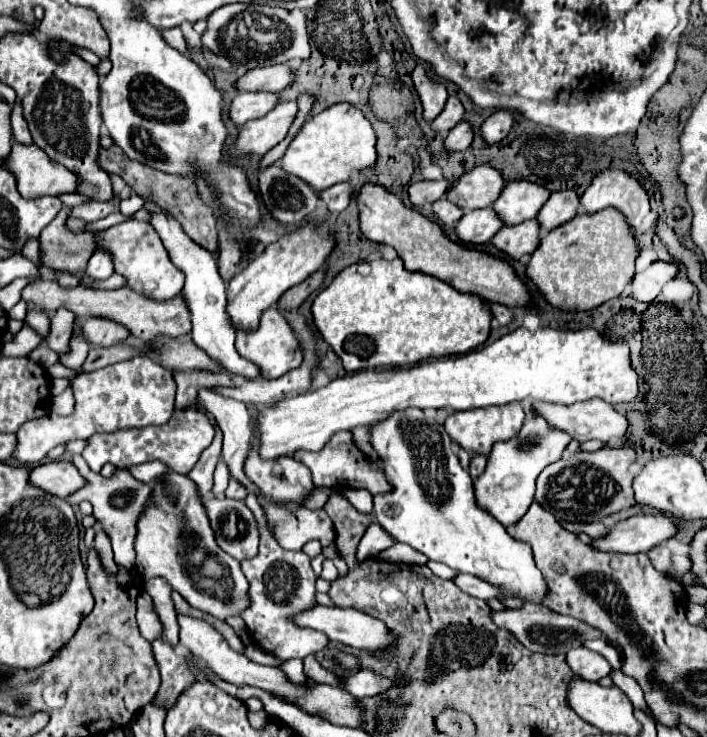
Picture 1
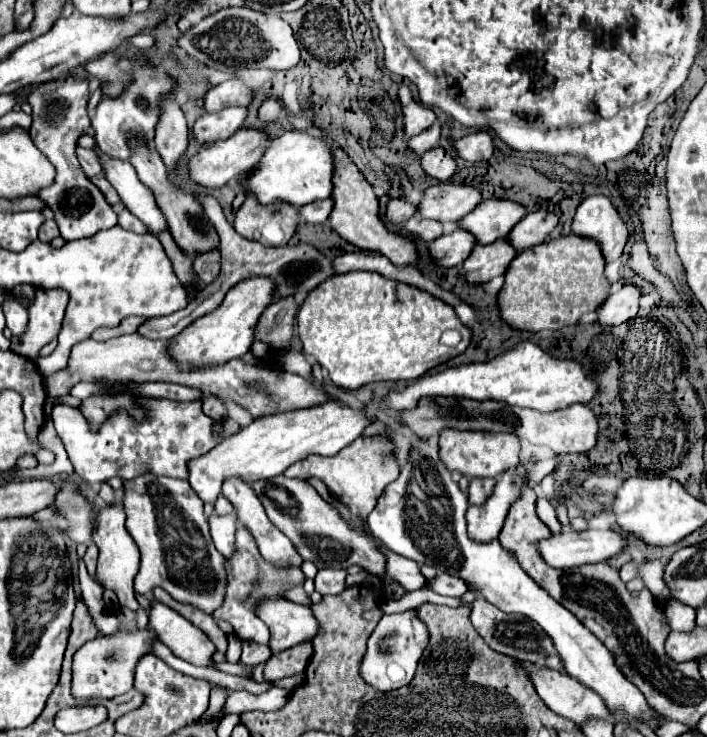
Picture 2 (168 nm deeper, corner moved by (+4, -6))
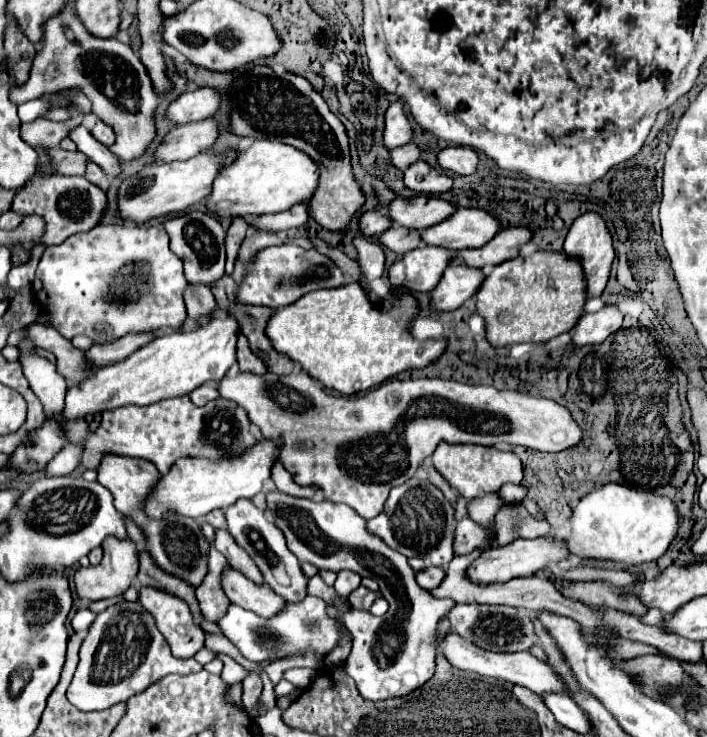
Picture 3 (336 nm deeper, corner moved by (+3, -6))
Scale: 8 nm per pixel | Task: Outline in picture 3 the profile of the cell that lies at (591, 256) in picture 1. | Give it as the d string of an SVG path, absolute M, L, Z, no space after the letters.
M534 252L530 258L514 258L488 270L476 292L476 314L484 318L486 340L492 348L504 348L518 342L548 342L554 336L570 332L580 318L586 302L584 272L576 260L558 252Z

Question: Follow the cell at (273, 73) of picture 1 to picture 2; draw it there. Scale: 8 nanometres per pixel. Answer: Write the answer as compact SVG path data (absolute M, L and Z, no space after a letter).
M231 78L223 84L217 84L205 94L205 110L219 112L227 106L249 106L253 102L255 90L239 78Z

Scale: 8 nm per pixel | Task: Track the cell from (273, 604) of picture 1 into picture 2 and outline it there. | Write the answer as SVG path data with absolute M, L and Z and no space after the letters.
M245 526L237 528L237 542L235 546L239 546L239 554L235 554L235 558L227 560L227 598L225 604L215 610L217 620L227 620L233 628L235 634L241 640L251 640L251 642L259 642L269 646L269 628L267 624L263 624L263 620L257 616L257 606L267 600L267 598L281 598L283 590L291 590L295 586L301 586L305 582L305 574L299 566L271 566L271 562L267 562L255 544L255 538L251 536L251 532Z

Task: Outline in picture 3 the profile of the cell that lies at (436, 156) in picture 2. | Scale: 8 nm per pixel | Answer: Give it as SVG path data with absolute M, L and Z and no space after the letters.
M416 162L404 172L404 186L414 192L424 194L442 194L452 188L452 178L436 172L426 162Z

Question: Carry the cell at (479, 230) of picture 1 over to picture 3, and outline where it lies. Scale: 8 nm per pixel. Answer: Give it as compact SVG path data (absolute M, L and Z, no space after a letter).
M420 246L406 252L388 268L388 278L394 288L408 286L410 292L430 292L440 274L448 266L452 252L444 252L438 246Z

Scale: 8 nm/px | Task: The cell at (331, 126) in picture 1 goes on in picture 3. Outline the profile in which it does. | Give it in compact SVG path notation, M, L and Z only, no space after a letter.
M256 140L250 148L236 150L234 160L218 170L212 192L206 198L206 208L220 218L276 214L296 202L306 202L312 190L316 190L316 182L318 166L304 152L276 140Z

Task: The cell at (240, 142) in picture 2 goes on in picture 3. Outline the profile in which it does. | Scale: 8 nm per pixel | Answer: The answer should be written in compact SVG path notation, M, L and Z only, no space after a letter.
M228 150L222 156L202 152L194 156L192 160L184 162L170 162L170 164L152 164L144 166L138 174L126 178L118 190L118 210L116 216L122 222L132 222L132 224L144 224L152 218L162 218L174 212L182 212L188 206L204 200L204 194L212 190L212 178L216 176L216 162L220 158L228 158L232 150Z

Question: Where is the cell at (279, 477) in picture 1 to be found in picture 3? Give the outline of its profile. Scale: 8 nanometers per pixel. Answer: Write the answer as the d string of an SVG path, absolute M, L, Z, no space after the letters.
M282 492L268 494L266 502L276 518L276 526L286 536L288 548L300 562L310 562L318 570L352 570L360 576L370 576L380 584L380 592L390 602L388 612L374 622L352 622L352 614L344 614L342 618L344 626L354 636L354 646L344 662L344 672L356 682L360 694L366 700L378 702L402 698L426 684L436 670L436 650L428 646L428 638L436 634L438 620L454 606L454 602L436 600L428 590L420 588L404 554L368 534L364 530L366 520L350 506L294 498Z

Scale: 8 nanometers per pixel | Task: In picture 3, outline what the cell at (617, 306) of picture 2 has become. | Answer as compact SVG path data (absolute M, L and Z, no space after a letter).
M604 306L594 314L582 314L574 326L572 346L584 348L588 344L602 344L622 326L622 318L614 306Z

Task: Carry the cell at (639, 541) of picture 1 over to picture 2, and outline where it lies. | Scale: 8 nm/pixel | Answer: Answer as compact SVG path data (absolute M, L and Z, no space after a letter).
M565 530L561 534L553 534L551 538L539 542L541 556L553 568L573 568L573 566L581 566L581 564L607 562L613 556L621 554L625 548L627 548L627 534L617 532L617 530L585 530L585 532Z

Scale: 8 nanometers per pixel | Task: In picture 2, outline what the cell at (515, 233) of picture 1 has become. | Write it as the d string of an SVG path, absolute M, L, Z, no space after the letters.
M501 238L489 246L475 246L471 256L463 262L463 276L473 284L483 284L495 276L505 274L511 260L517 256L517 250L509 244L507 238Z

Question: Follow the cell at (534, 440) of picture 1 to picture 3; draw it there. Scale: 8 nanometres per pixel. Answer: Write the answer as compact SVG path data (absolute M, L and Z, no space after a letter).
M464 518L458 522L456 526L456 532L454 532L454 554L468 554L472 552L474 548L480 548L480 550L486 550L490 548L490 542L488 542L488 536L490 532L476 524L472 518Z

